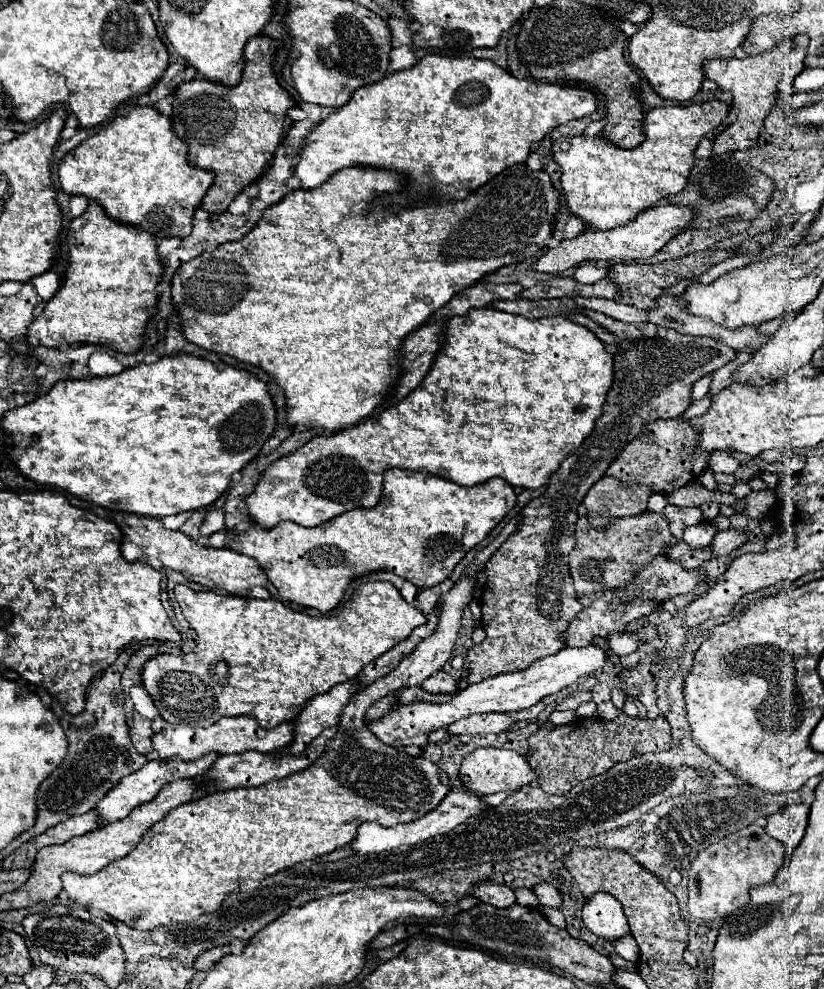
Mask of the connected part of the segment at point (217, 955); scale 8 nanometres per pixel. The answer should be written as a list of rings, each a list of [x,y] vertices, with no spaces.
[[[214,947],[214,949],[208,949],[208,951],[204,951],[198,959],[196,959],[196,963],[194,963],[194,967],[198,969],[198,971],[204,971],[204,969],[210,969],[212,965],[216,965],[220,959],[224,957],[224,949],[222,947]]]

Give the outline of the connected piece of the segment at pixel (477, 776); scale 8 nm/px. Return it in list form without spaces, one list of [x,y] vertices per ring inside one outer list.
[[[480,747],[464,759],[460,767],[460,781],[466,787],[466,791],[472,791],[476,795],[490,795],[498,791],[516,791],[524,785],[530,785],[532,781],[536,781],[536,773],[528,765],[528,755],[520,755],[510,749]]]

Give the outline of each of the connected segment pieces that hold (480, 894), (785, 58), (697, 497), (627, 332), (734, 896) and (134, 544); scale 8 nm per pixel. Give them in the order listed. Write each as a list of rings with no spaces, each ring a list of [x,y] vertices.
[[[480,883],[478,887],[472,889],[472,895],[494,907],[510,907],[516,903],[514,891],[498,885],[498,883]]]
[[[798,35],[798,37],[794,37],[794,41],[786,41],[780,47],[766,51],[766,53],[760,53],[760,55],[742,57],[742,59],[732,57],[732,59],[704,61],[702,71],[704,71],[706,79],[714,81],[724,91],[730,91],[732,93],[732,107],[736,109],[734,121],[714,139],[714,145],[712,145],[714,155],[722,155],[722,153],[736,151],[736,149],[750,149],[752,145],[756,145],[760,131],[764,129],[764,117],[774,107],[776,91],[778,91],[776,87],[782,77],[782,71],[786,67],[794,65],[794,71],[800,73],[804,69],[806,47],[808,47],[806,35]]]
[[[700,483],[684,485],[684,487],[668,493],[666,499],[668,499],[670,503],[674,503],[674,505],[680,505],[680,507],[700,507],[702,503],[708,503],[708,501],[726,503],[726,505],[732,505],[732,503],[734,503],[734,495],[732,495],[732,493],[706,491]]]
[[[580,309],[580,313],[590,317],[592,321],[596,321],[600,327],[604,327],[608,333],[616,335],[618,339],[640,339],[640,337],[656,337],[658,335],[658,327],[654,323],[622,323],[604,313],[590,311],[590,309]]]
[[[760,825],[744,827],[706,847],[688,871],[688,913],[692,919],[718,919],[748,905],[750,889],[774,881],[776,871],[788,859],[780,841],[768,837]]]
[[[112,513],[114,521],[120,525],[124,533],[122,541],[122,555],[129,561],[147,561],[148,557],[158,557],[166,569],[180,571],[188,581],[200,583],[208,589],[220,589],[230,595],[240,595],[246,597],[254,587],[268,587],[268,577],[264,569],[258,565],[258,561],[250,559],[248,555],[240,555],[236,551],[228,549],[212,549],[212,547],[202,547],[190,537],[186,537],[182,531],[170,531],[166,529],[158,519],[148,519],[142,515],[130,515],[130,513]]]

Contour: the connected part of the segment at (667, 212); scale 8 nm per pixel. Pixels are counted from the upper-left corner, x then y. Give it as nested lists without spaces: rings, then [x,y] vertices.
[[[660,205],[660,207],[650,207],[636,215],[636,219],[628,221],[626,225],[620,225],[616,229],[608,231],[584,231],[582,235],[574,239],[564,239],[558,247],[548,249],[534,265],[534,271],[540,273],[562,273],[568,267],[576,267],[582,261],[636,261],[636,259],[648,259],[652,257],[658,249],[662,249],[674,235],[686,229],[686,225],[692,221],[694,211],[686,207],[676,207],[676,205]]]

